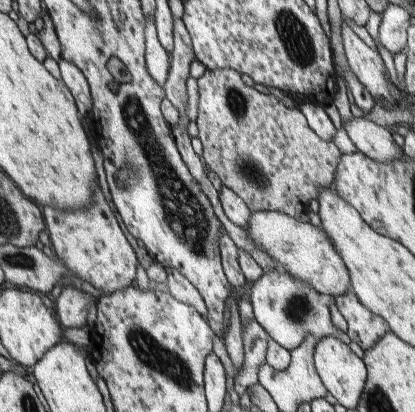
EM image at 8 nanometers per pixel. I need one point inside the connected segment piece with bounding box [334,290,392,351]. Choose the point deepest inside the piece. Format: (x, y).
(366, 328)

